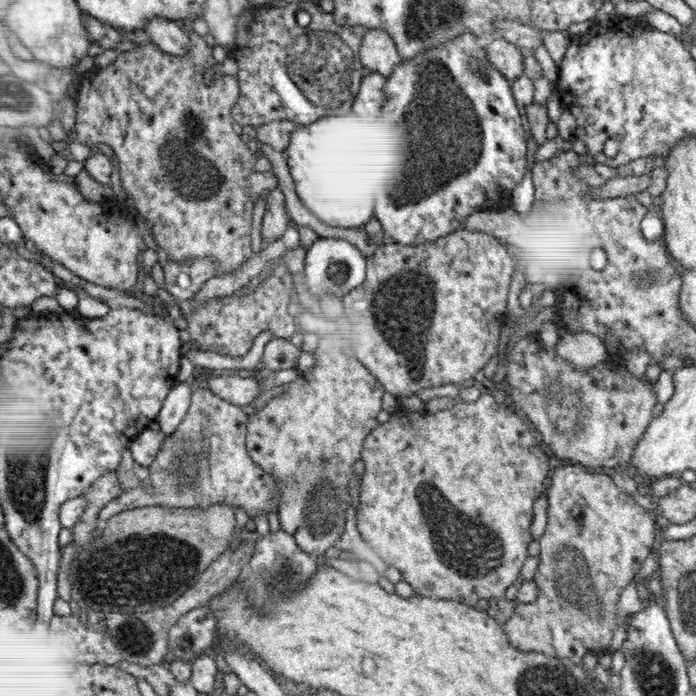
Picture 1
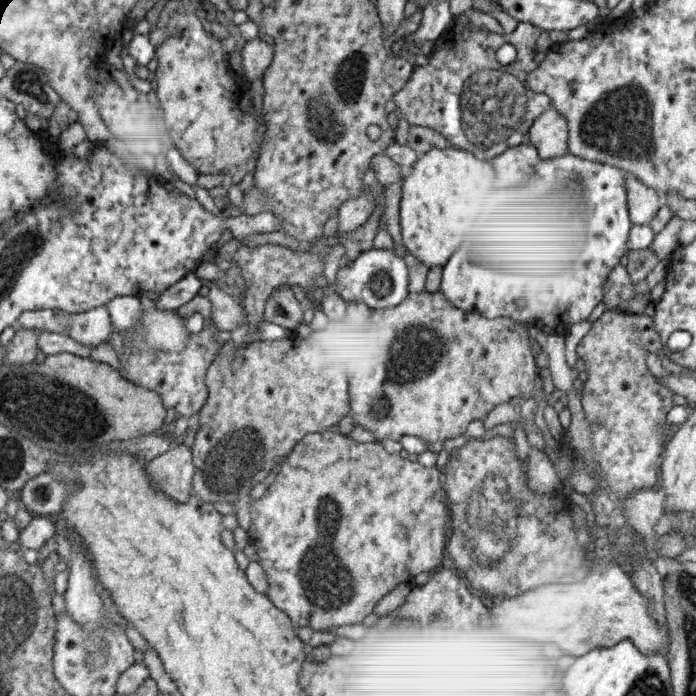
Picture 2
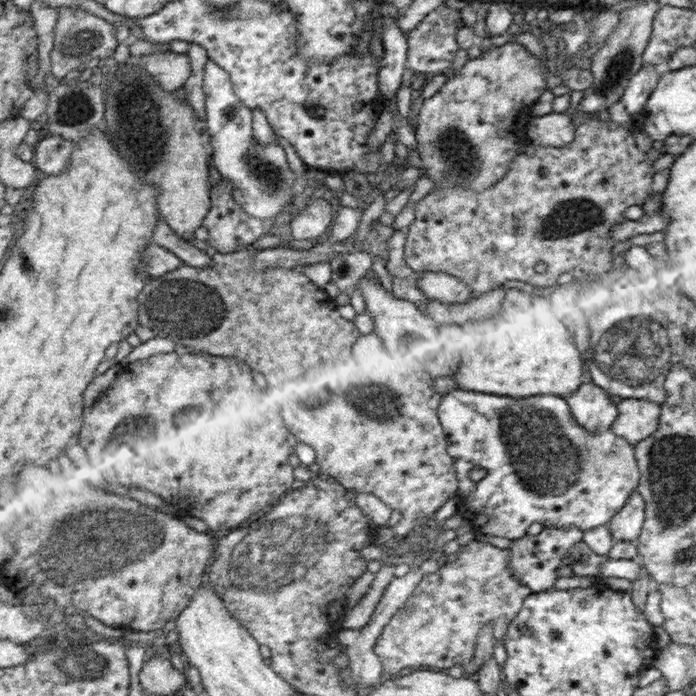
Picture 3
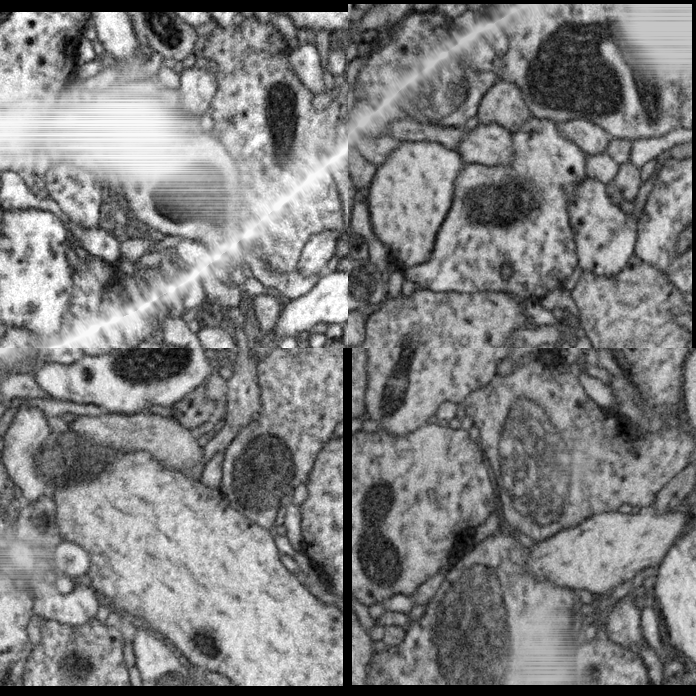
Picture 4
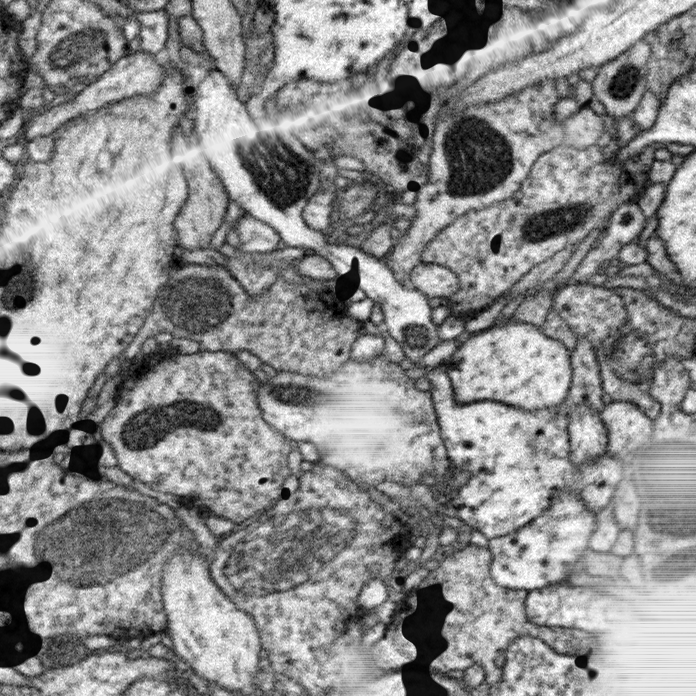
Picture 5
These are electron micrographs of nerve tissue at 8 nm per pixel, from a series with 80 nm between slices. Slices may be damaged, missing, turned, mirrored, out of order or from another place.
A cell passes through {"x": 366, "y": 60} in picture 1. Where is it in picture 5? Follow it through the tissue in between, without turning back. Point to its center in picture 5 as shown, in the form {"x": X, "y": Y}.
{"x": 629, "y": 428}

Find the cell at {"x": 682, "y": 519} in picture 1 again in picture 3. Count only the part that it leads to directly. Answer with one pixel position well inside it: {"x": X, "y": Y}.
{"x": 159, "y": 677}

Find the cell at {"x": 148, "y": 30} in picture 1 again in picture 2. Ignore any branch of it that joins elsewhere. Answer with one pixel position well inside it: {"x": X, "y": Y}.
{"x": 391, "y": 3}

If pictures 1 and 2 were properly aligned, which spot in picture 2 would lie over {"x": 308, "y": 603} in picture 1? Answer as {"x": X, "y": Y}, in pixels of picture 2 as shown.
{"x": 166, "y": 531}

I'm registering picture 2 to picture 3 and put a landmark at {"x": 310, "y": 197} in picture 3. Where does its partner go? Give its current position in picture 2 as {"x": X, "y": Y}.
{"x": 199, "y": 298}

